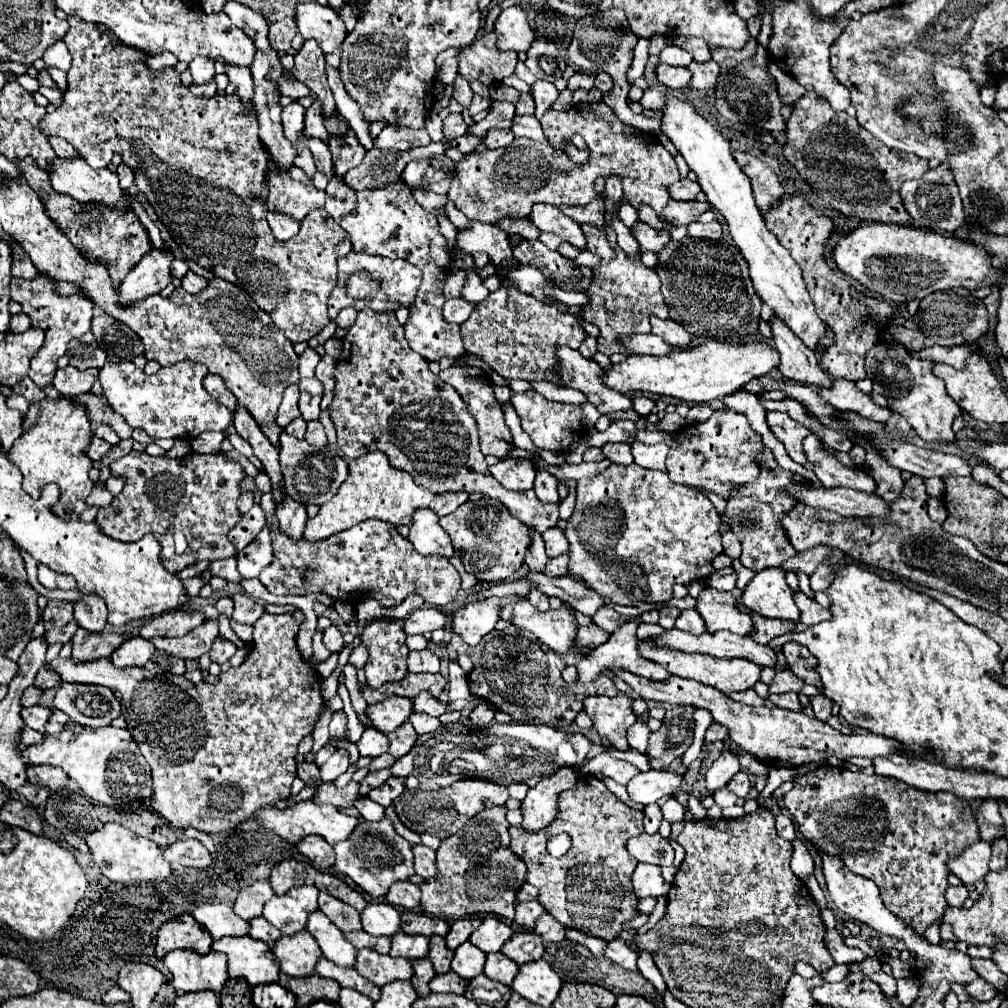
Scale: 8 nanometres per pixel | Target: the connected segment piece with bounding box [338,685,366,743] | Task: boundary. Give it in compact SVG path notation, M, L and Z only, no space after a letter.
M340 685L340 687L338 687L338 693L340 693L342 701L344 701L344 713L346 713L346 717L348 717L348 731L346 731L346 737L348 737L352 743L356 743L356 741L362 737L362 733L364 733L366 727L362 725L362 721L358 719L356 711L354 711L354 707L352 707L352 703L350 703L348 689L346 689L344 685Z

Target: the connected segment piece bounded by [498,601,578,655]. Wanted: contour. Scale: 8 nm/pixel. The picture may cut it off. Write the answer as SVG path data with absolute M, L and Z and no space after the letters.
M518 601L500 609L500 619L534 633L554 653L568 655L574 651L576 619L570 613L570 605L562 605L556 611L538 611L530 601Z

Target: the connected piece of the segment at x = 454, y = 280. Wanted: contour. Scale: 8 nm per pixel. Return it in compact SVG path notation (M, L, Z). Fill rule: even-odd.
M456 271L456 273L450 273L446 277L446 285L444 285L444 297L450 299L450 297L460 297L460 291L462 291L462 285L466 281L466 273L464 271Z

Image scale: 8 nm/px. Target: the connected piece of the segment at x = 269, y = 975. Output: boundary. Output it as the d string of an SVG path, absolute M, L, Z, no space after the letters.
M224 937L214 941L212 949L226 953L228 973L232 979L244 977L252 987L278 981L279 962L264 957L264 953L270 951L264 941L256 941L252 937Z

